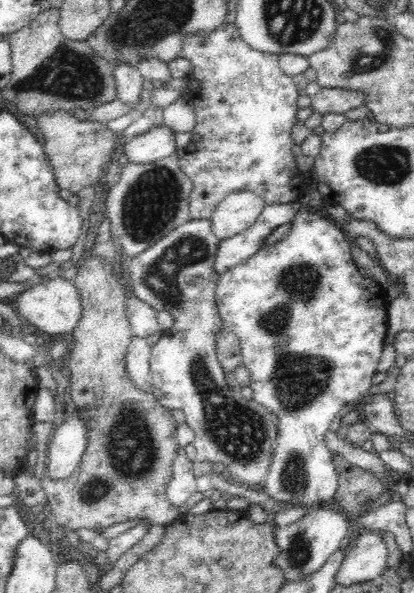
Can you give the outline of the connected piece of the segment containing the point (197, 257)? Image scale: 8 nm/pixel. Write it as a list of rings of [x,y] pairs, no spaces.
[[[209,219],[190,220],[169,231],[158,243],[142,251],[128,261],[128,274],[133,283],[133,293],[136,297],[148,303],[155,310],[169,311],[174,315],[176,323],[170,329],[172,341],[160,338],[151,347],[150,379],[153,394],[162,407],[170,410],[180,410],[185,413],[185,424],[194,431],[193,445],[196,451],[196,461],[224,464],[223,475],[235,485],[248,489],[259,489],[265,484],[265,479],[277,447],[278,429],[276,417],[253,398],[246,398],[240,392],[224,391],[226,389],[225,371],[217,359],[214,349],[216,334],[223,329],[220,319],[215,289],[219,273],[215,270],[215,260],[221,239],[212,231]]]

